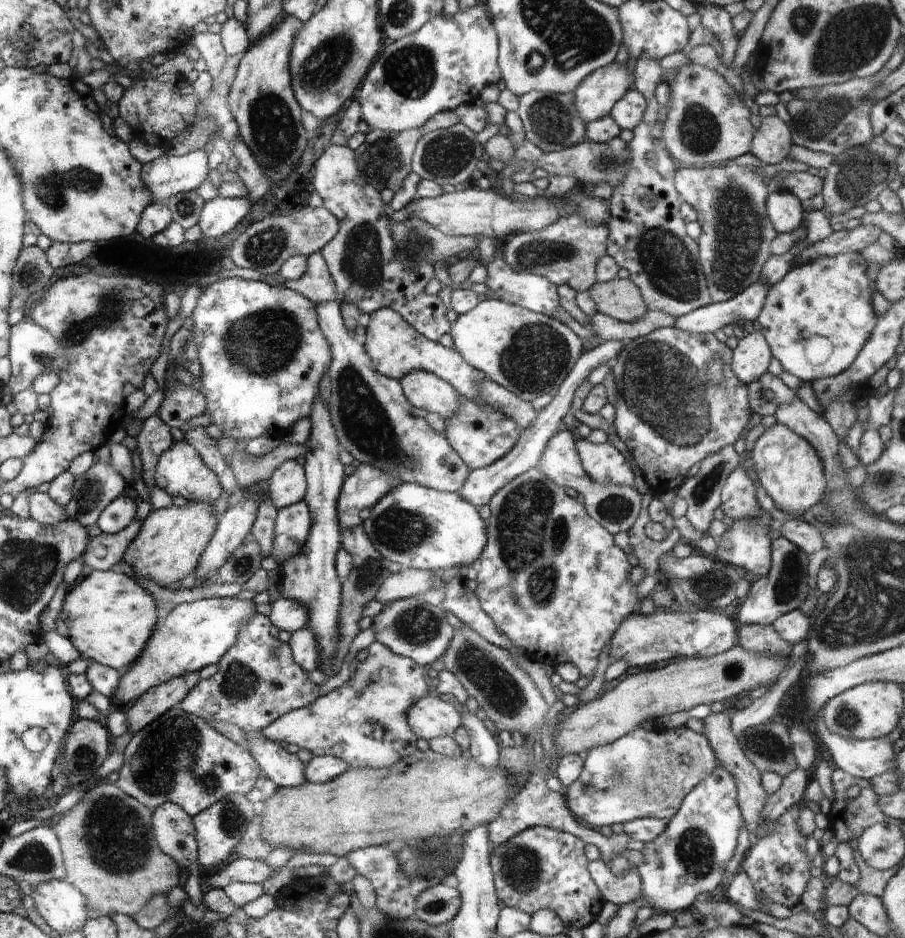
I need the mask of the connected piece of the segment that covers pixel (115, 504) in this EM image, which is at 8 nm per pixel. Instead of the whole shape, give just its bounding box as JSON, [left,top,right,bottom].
[98,495,137,533]

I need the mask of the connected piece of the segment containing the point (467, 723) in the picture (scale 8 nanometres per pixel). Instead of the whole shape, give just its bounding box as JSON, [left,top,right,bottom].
[462,706,500,767]

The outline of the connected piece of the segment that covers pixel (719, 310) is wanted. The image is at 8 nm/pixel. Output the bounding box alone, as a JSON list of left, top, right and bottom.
[674,276,770,334]

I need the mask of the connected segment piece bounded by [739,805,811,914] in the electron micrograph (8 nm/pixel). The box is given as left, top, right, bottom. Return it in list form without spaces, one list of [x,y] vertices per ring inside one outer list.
[[[801,805],[791,806],[773,824],[773,830],[764,838],[753,839],[740,871],[744,871],[752,881],[757,894],[755,910],[769,914],[772,904],[782,904],[792,908],[800,903],[800,899],[811,874],[805,850],[805,838],[797,829],[797,818],[800,816]]]

